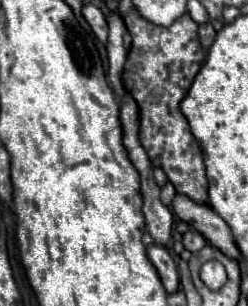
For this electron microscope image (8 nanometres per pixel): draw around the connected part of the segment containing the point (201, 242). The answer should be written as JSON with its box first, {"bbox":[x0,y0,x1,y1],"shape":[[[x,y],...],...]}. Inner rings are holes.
{"bbox":[184,231,206,253],"shape":[[[186,231],[184,233],[184,247],[188,251],[192,251],[192,253],[200,251],[204,245],[206,245],[206,239],[198,231]]]}

